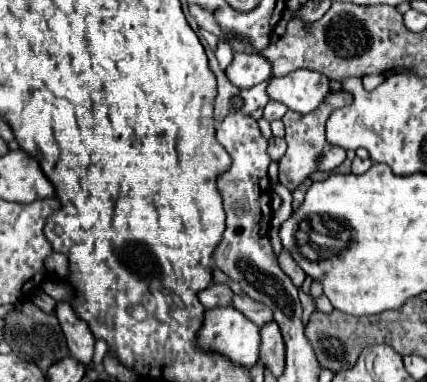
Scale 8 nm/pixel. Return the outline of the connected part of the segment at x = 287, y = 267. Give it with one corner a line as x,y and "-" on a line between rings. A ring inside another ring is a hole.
282,251
282,253
278,255
278,263
280,263
282,271
294,281
294,285
300,287
302,281
304,281
304,277
306,277
306,273
302,271
302,267
298,267
298,263
294,263
294,261
290,259
290,253
288,253
288,251

